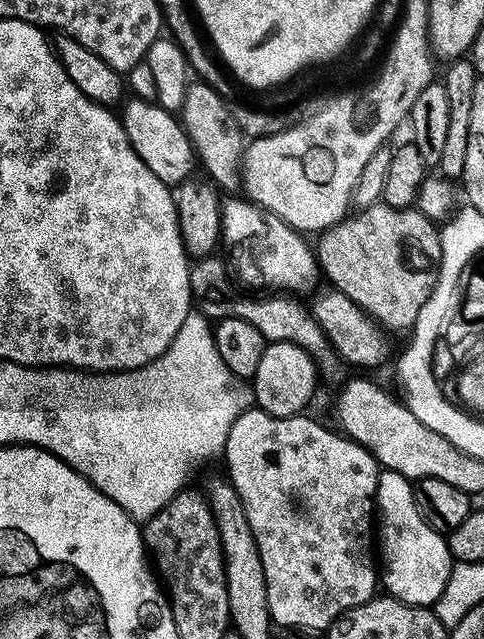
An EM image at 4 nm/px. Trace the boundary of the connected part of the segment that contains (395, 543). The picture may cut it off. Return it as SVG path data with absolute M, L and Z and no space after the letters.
M380 471L377 490L375 491L375 507L377 509L377 556L381 561L381 584L386 595L406 604L416 604L418 608L433 606L437 598L441 598L441 590L445 590L445 582L449 582L449 574L453 567L451 551L444 533L438 532L421 514L415 501L415 486L406 476L396 472Z

